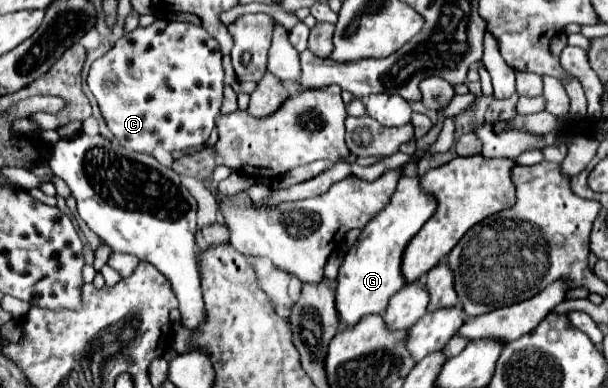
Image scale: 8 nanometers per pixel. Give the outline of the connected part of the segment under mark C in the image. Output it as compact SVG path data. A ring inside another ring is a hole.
M158 19L150 27L136 27L120 37L104 57L92 63L86 83L98 101L110 133L122 147L138 153L152 153L158 145L170 153L198 147L208 141L222 107L224 69L220 45L200 25Z

